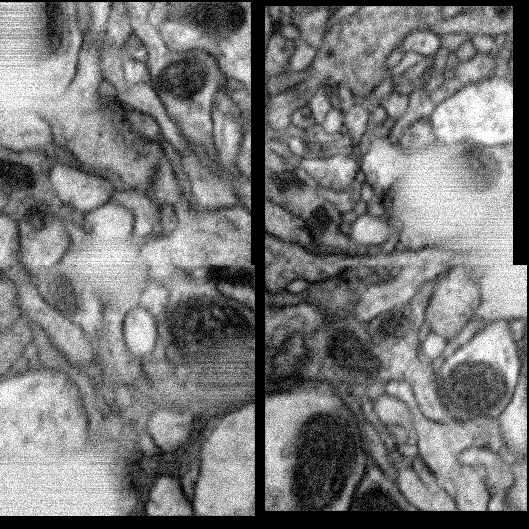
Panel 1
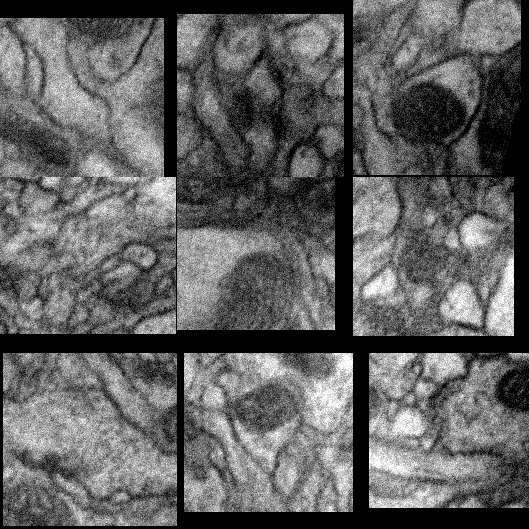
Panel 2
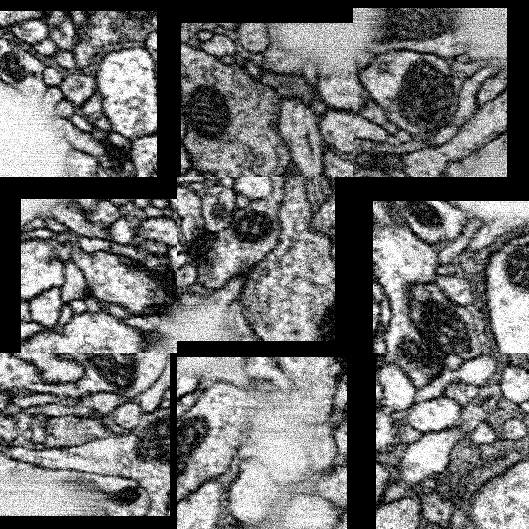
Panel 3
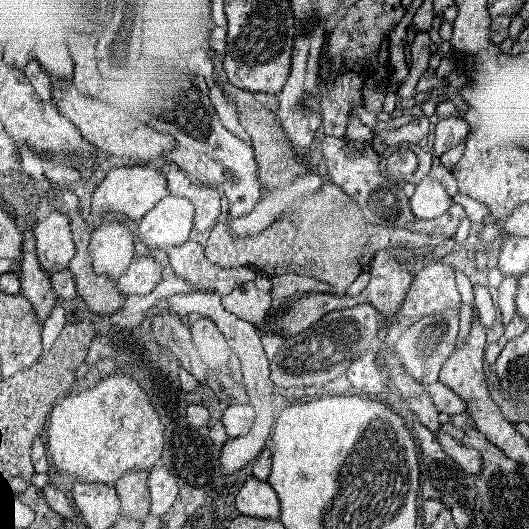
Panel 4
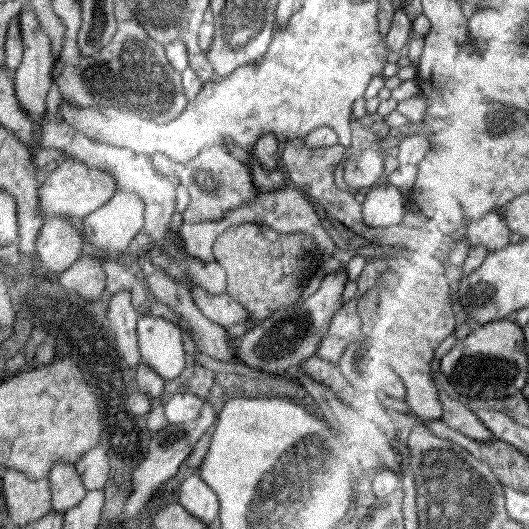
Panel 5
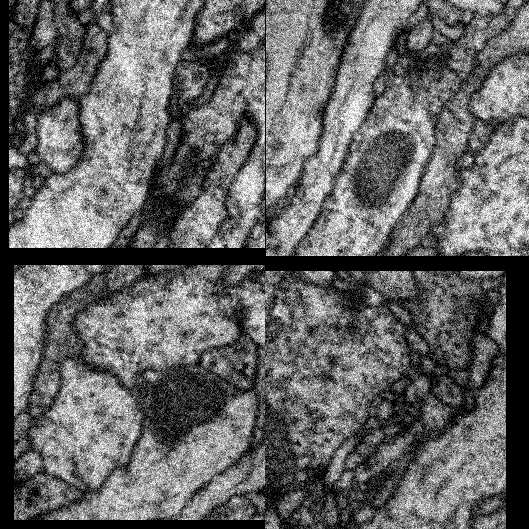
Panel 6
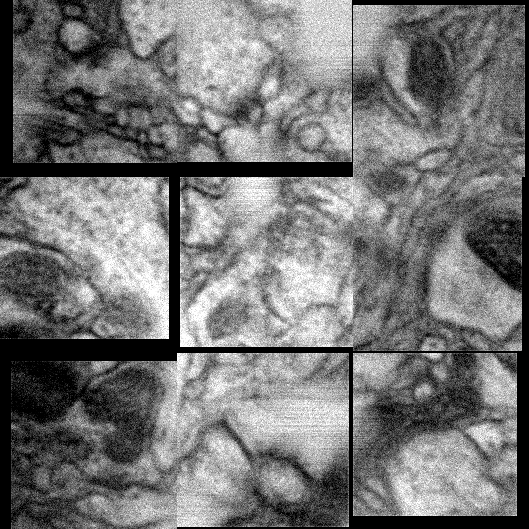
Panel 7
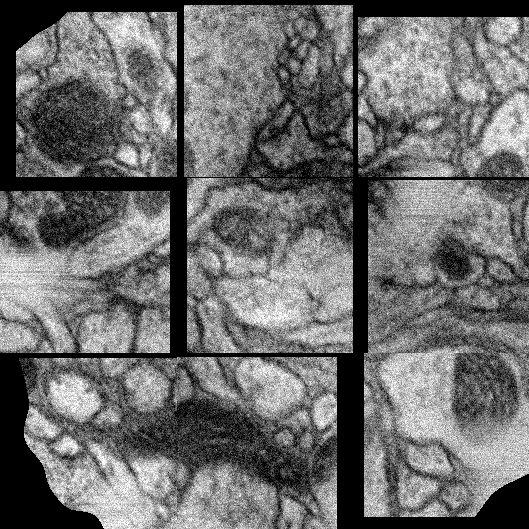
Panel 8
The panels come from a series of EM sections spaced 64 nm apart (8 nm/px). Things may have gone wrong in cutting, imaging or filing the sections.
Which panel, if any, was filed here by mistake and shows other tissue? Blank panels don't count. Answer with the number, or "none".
6

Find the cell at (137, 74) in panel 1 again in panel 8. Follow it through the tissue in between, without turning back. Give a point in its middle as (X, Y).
(129, 155)

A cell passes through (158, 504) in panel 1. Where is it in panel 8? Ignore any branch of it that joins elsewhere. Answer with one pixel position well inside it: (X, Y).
(433, 461)

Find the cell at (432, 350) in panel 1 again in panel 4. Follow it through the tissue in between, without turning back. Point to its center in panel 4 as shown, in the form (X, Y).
(508, 290)

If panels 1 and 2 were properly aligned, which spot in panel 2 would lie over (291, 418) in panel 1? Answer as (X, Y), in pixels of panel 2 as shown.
(238, 251)

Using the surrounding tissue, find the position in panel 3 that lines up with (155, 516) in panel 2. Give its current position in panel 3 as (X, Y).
(381, 252)

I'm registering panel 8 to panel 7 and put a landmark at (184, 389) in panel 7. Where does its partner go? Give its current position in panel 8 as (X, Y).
(140, 255)

